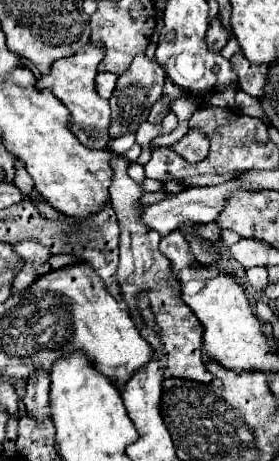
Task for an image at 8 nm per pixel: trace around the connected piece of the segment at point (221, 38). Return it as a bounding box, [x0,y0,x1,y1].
[205,18,229,52]

